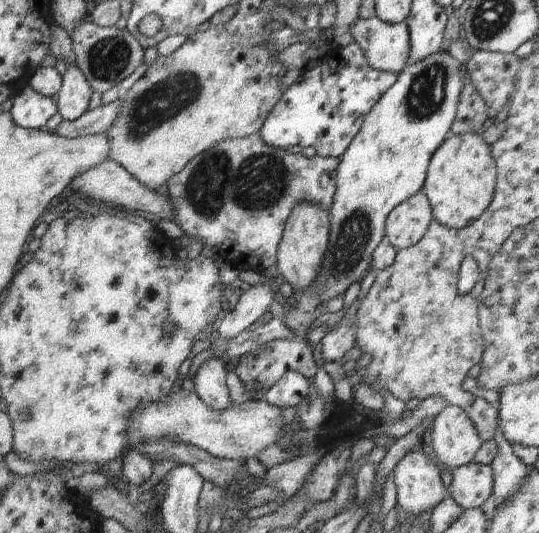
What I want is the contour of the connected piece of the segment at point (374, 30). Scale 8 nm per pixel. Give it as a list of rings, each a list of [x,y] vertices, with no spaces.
[[[377,16],[359,18],[351,25],[353,39],[365,53],[367,63],[375,71],[399,73],[409,61],[409,27],[406,22],[390,24]]]

